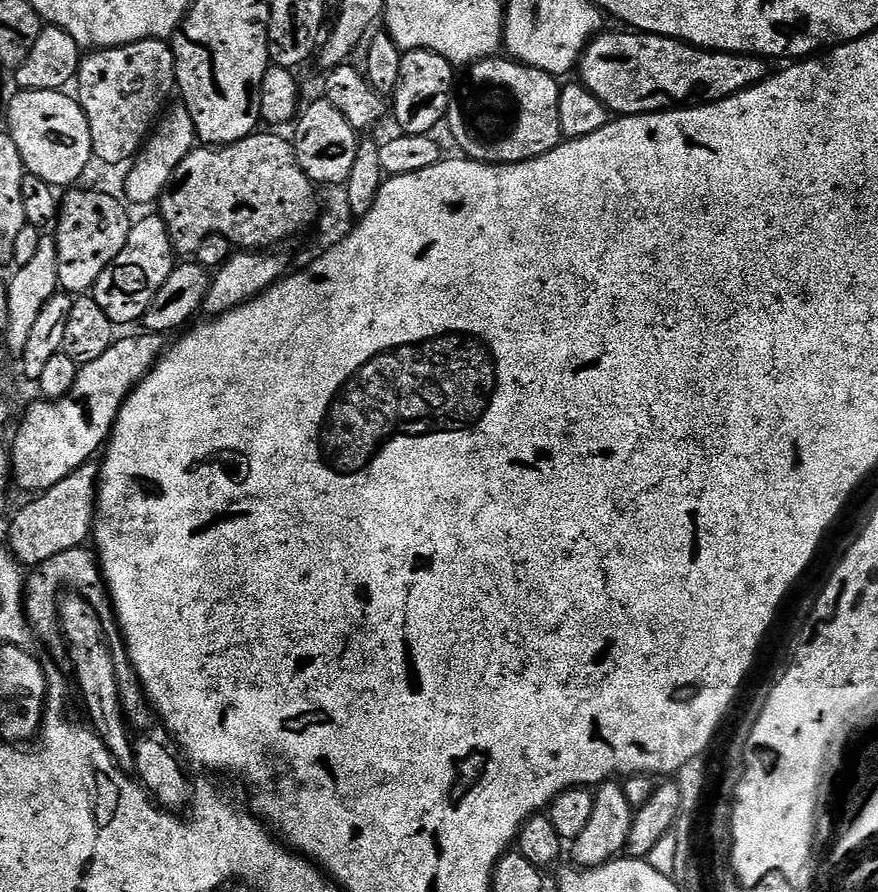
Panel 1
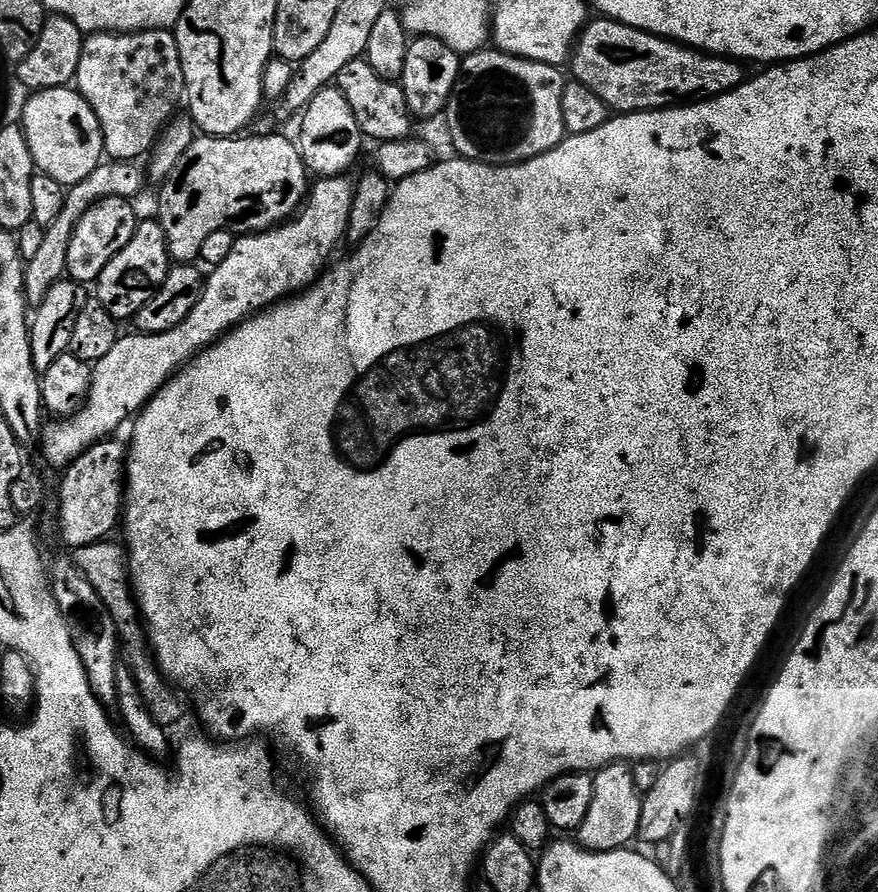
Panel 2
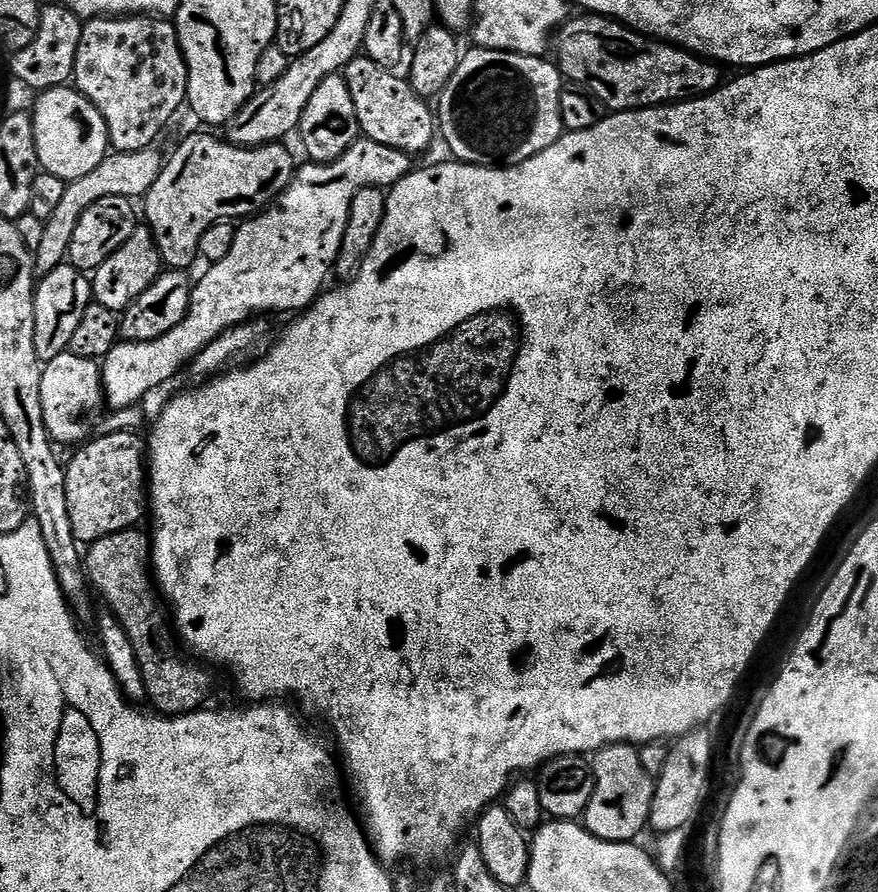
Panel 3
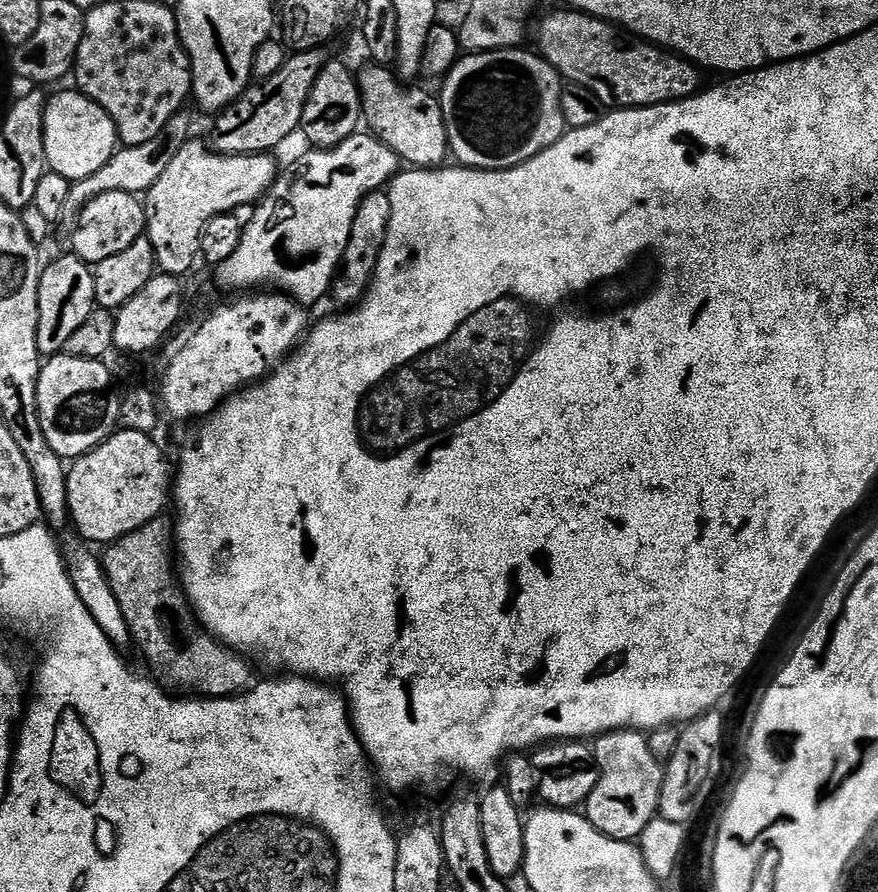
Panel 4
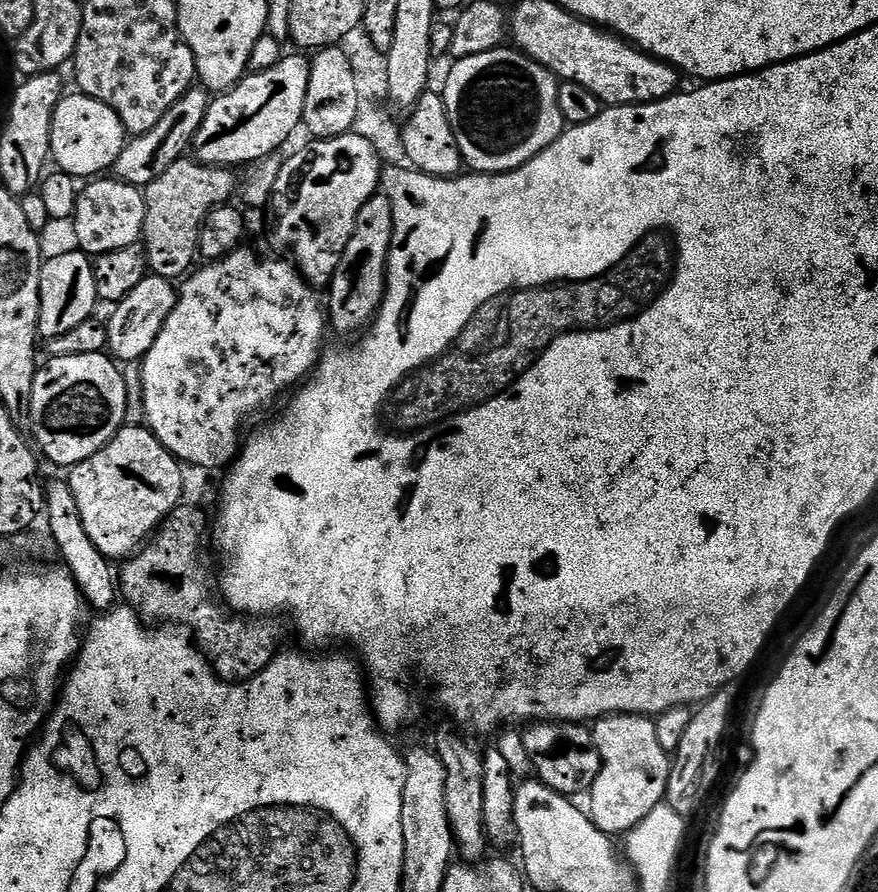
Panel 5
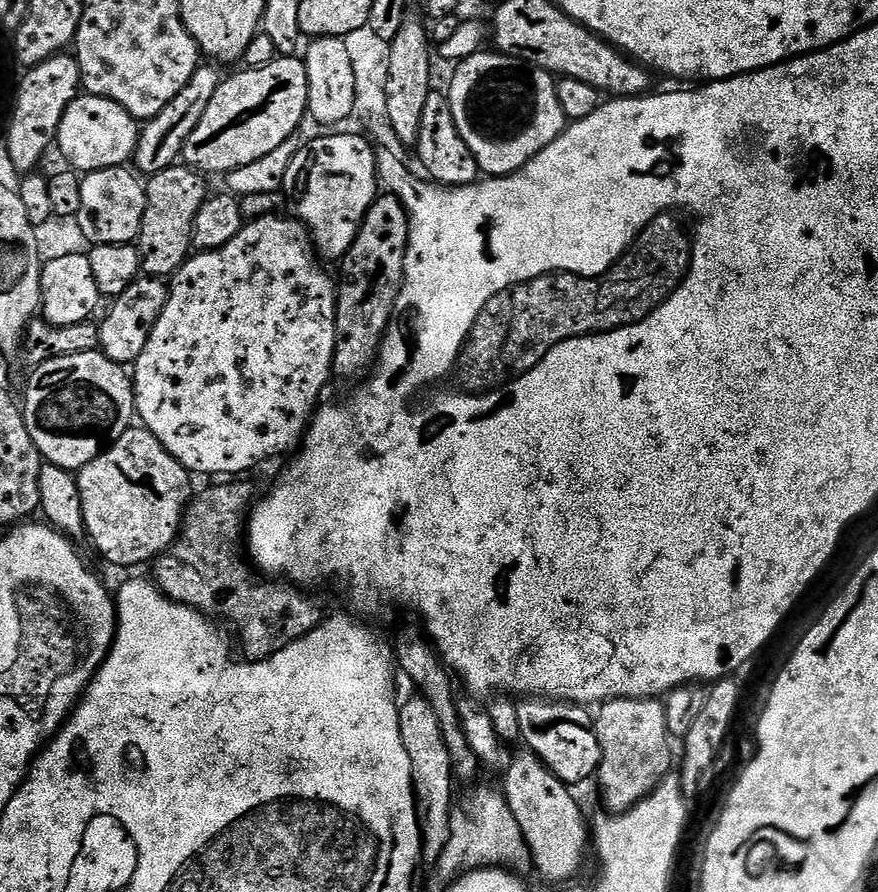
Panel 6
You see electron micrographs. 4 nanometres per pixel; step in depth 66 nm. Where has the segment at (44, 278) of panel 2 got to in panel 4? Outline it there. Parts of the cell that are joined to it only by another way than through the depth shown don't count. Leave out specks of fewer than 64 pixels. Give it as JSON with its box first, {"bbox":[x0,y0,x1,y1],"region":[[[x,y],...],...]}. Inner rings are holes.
{"bbox":[64,114,192,218],"region":[[[178,114],[174,118],[170,118],[170,122],[166,122],[166,126],[162,130],[162,134],[158,134],[158,138],[150,138],[150,142],[142,142],[142,146],[121,147],[112,155],[110,162],[106,162],[106,166],[102,166],[102,170],[90,174],[90,178],[75,181],[69,196],[66,197],[64,216],[68,218],[79,216],[83,208],[103,192],[147,194],[154,186],[154,182],[158,182],[158,178],[162,178],[166,166],[170,166],[170,162],[174,162],[174,154],[178,154],[178,150],[182,150],[182,146],[190,139],[191,132],[188,131],[192,128],[192,120],[184,115]]]}

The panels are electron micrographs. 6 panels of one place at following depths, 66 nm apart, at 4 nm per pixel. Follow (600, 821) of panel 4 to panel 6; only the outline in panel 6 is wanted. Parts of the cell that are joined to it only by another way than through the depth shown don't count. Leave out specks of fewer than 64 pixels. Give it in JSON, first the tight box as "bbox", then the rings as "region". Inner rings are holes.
{"bbox":[594,699,673,814],"region":[[[615,699],[599,705],[594,716],[594,731],[602,758],[600,759],[600,796],[609,813],[623,814],[640,800],[645,800],[665,776],[673,771],[672,748],[666,710],[659,699],[622,700]]]}

